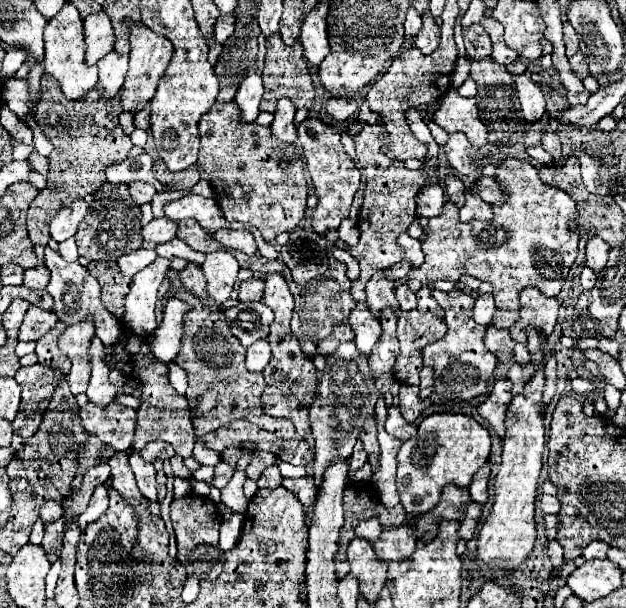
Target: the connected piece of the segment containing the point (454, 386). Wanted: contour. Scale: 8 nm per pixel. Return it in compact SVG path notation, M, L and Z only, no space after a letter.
M456 288L450 292L432 290L432 296L444 310L444 320L448 324L448 334L424 348L424 366L430 366L436 376L434 384L436 394L442 398L462 398L462 400L484 394L496 368L496 356L484 346L486 328L476 324L472 318L474 298Z

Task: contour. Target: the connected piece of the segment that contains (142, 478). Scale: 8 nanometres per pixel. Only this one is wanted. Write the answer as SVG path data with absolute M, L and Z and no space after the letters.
M132 452L130 466L132 466L132 472L136 476L136 482L138 482L140 492L148 500L158 502L158 490L156 490L156 482L154 482L154 464L142 460L142 456L138 452Z

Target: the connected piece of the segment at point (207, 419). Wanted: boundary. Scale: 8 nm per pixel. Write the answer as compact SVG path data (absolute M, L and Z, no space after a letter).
M170 270L168 276L172 278L172 286L176 288L176 298L188 302L192 306L192 310L188 312L186 320L184 320L184 336L182 336L182 350L176 356L176 364L182 366L188 372L188 402L194 402L194 396L200 396L204 390L214 388L218 394L218 404L216 408L212 408L206 416L202 416L200 422L194 422L194 430L196 436L202 436L206 432L214 432L218 430L218 426L228 424L236 418L244 418L252 424L258 424L260 428L266 428L268 432L276 434L278 438L292 438L294 436L294 426L290 420L280 420L280 418L272 418L268 414L264 414L262 410L262 394L266 388L264 376L258 372L248 372L244 366L244 356L246 356L246 348L234 340L230 326L226 324L226 316L222 310L218 312L210 312L208 308L202 308L202 304L198 304L198 300L194 300L192 292L186 292L186 288L180 286L178 280L178 272Z

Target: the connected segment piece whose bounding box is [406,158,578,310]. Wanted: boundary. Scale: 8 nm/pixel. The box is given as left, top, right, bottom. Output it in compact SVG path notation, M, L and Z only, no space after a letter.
M526 160L498 162L494 180L504 186L508 202L492 204L494 218L490 222L460 222L454 202L446 202L442 214L430 218L430 234L422 242L426 260L408 272L410 290L418 292L436 280L458 282L462 274L470 274L492 284L496 308L502 310L518 310L518 294L526 286L534 286L546 296L558 296L578 252L578 230L566 230L576 218L576 202L566 192L546 186Z

